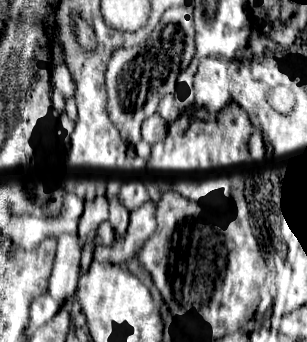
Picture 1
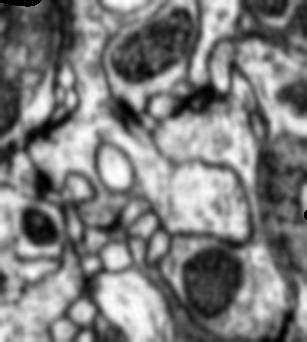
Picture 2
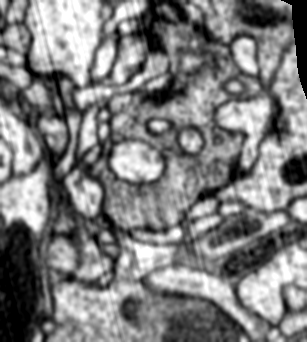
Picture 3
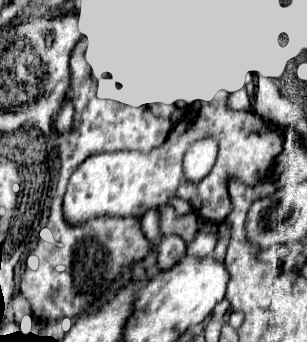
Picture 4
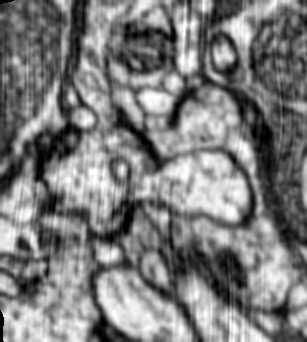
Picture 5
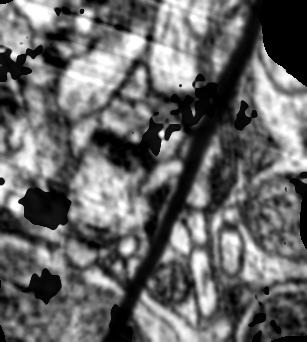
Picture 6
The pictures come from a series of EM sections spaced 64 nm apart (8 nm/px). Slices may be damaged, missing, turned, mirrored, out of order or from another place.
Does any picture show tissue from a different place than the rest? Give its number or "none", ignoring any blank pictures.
3

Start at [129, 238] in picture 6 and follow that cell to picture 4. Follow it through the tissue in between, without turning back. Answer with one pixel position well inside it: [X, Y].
[237, 101]

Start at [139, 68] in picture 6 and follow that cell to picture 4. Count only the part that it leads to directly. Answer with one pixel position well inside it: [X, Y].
[171, 250]

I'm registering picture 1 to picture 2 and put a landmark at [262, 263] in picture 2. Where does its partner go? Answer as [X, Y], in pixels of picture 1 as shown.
[242, 244]

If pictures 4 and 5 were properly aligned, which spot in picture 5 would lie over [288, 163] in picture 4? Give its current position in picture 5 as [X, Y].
[33, 194]

